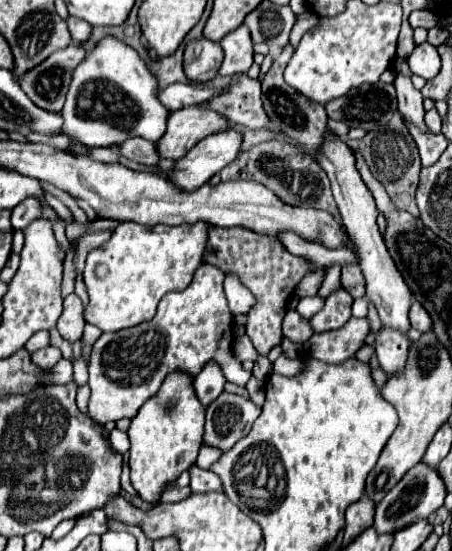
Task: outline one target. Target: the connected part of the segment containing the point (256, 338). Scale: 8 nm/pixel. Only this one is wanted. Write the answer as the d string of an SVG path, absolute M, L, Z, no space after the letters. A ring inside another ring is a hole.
M211 227L209 245L207 245L207 253L205 253L203 261L219 267L225 273L237 275L239 281L253 293L255 305L245 315L247 317L245 329L247 329L247 335L253 341L257 353L267 355L273 345L281 343L281 335L283 335L281 321L285 317L289 299L293 297L299 281L307 273L313 271L311 263L305 257L291 255L281 245L281 241L277 241L269 235L259 235L245 227L231 227L231 229Z

